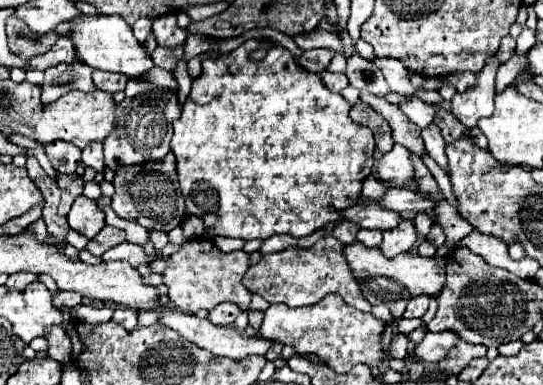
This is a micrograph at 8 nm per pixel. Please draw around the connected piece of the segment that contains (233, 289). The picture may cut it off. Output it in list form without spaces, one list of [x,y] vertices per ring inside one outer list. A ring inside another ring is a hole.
[[[197,237],[187,241],[179,251],[167,257],[167,267],[161,273],[163,285],[167,285],[169,301],[181,311],[197,311],[197,309],[213,309],[223,301],[231,301],[239,305],[241,311],[247,311],[251,293],[243,289],[243,275],[249,269],[249,255],[243,251],[223,253],[217,245],[205,237]]]

